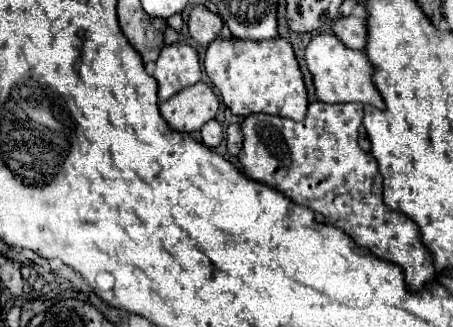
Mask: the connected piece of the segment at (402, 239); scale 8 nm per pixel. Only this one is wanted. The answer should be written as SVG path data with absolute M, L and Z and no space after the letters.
M312 102L304 120L294 122L282 116L252 114L244 118L244 146L238 160L244 174L268 184L292 202L320 212L328 224L344 230L362 248L368 248L384 262L402 268L410 292L420 292L436 276L432 254L422 244L420 230L402 212L390 210L382 200L382 176L376 158L358 146L362 104Z

